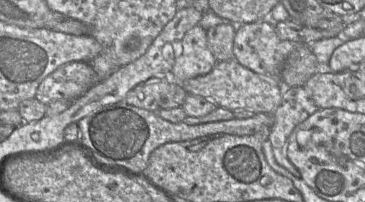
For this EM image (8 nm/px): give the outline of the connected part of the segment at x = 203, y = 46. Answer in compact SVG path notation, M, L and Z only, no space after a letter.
M197 24L184 35L170 77L173 81L182 83L209 73L216 62L208 47L207 31Z

